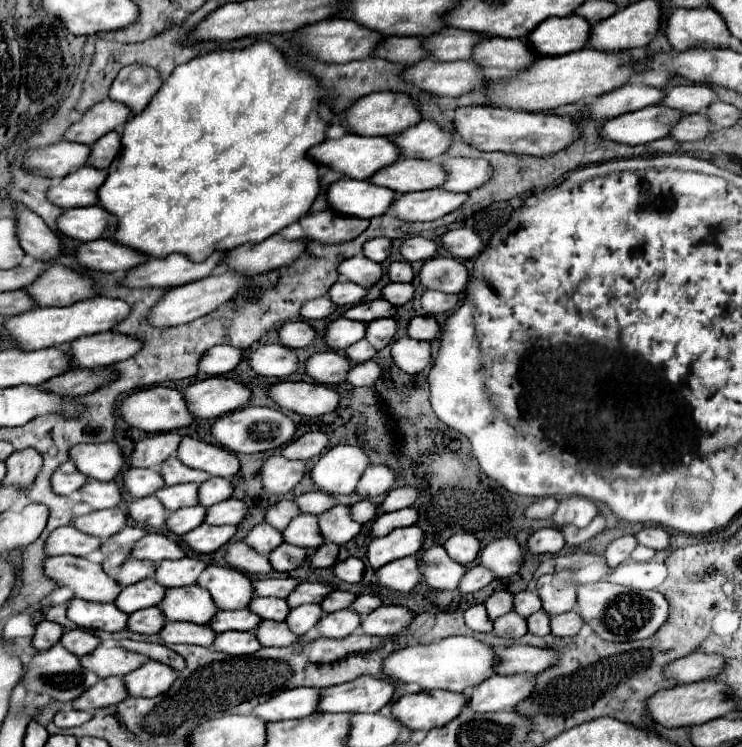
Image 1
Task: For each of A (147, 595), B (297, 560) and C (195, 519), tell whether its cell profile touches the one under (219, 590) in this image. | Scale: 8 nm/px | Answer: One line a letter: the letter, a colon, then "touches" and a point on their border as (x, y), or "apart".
A: apart
B: apart
C: apart

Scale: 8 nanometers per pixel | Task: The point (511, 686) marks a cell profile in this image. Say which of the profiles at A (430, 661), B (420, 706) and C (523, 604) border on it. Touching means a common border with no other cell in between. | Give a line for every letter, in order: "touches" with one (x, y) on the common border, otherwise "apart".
A: touches (480, 682)
B: touches (468, 699)
C: apart

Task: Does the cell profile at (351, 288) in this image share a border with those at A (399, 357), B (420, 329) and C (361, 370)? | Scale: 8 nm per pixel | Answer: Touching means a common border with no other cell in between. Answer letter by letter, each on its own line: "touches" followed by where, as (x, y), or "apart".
A: apart
B: apart
C: apart

